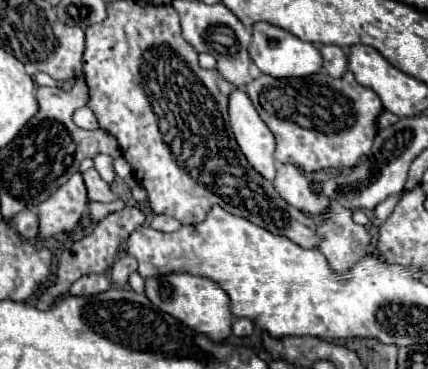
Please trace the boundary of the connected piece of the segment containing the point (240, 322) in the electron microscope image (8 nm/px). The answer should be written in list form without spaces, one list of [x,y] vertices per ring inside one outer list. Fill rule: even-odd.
[[[234,318],[234,324],[232,324],[232,332],[236,336],[250,336],[254,332],[256,324],[248,318]]]

